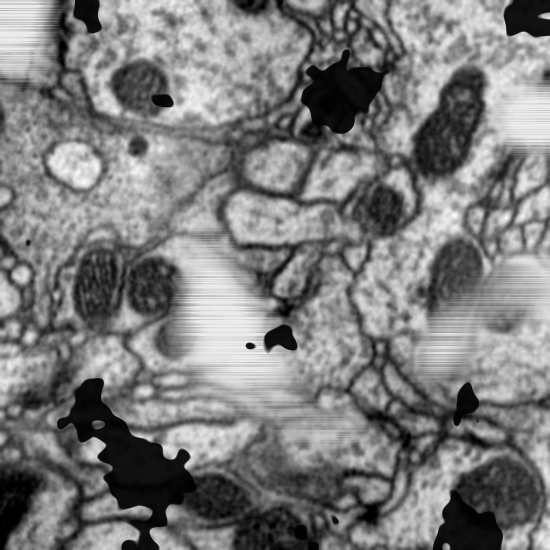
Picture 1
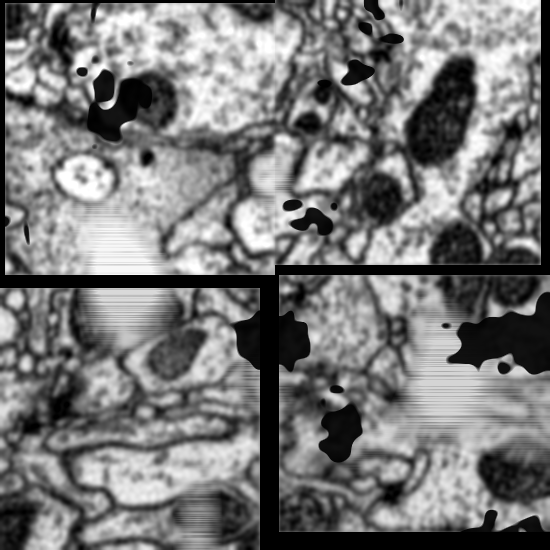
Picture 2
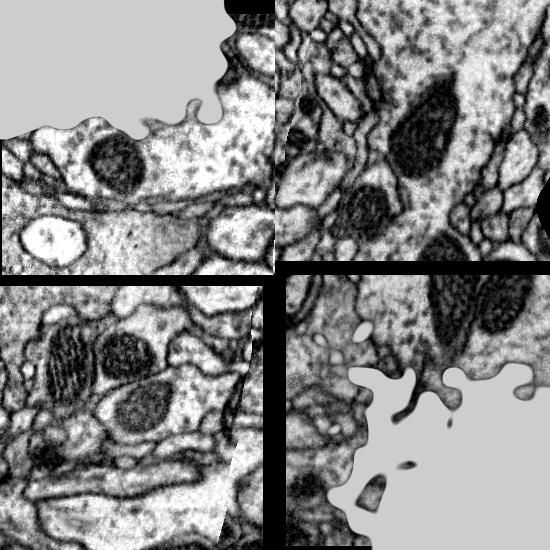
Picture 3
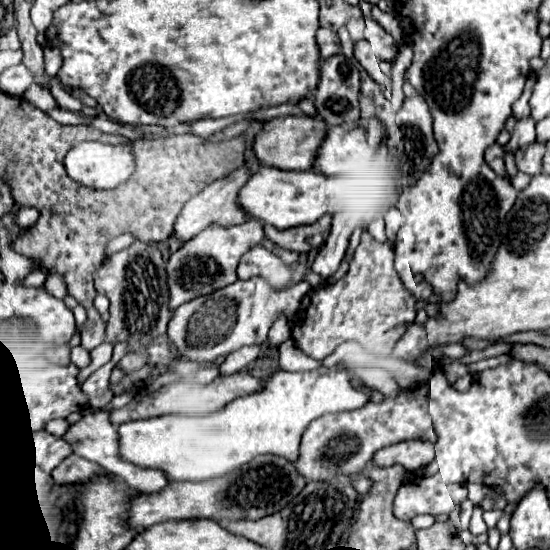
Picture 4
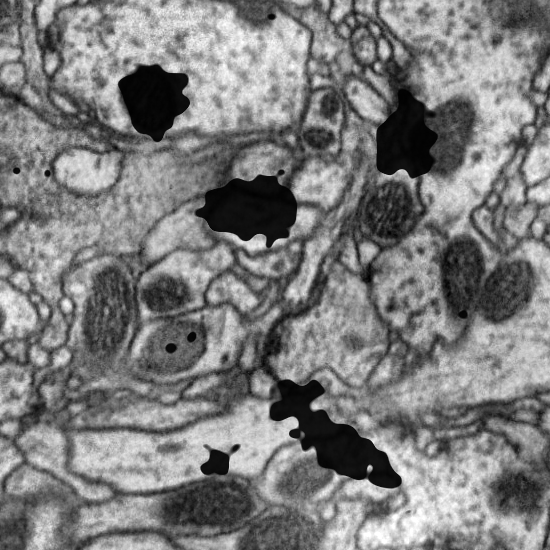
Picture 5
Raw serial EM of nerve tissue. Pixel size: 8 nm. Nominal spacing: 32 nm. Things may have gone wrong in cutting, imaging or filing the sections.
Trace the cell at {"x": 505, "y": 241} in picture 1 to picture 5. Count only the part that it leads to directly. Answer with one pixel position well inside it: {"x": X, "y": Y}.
{"x": 518, "y": 218}

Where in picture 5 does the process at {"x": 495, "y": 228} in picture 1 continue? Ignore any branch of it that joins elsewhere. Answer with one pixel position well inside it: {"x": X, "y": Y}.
{"x": 514, "y": 194}

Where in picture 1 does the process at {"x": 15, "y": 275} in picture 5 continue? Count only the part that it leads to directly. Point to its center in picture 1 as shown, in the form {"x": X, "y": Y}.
{"x": 22, "y": 277}

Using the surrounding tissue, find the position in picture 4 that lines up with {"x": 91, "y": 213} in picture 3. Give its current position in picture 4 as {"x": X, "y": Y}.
{"x": 133, "y": 138}

